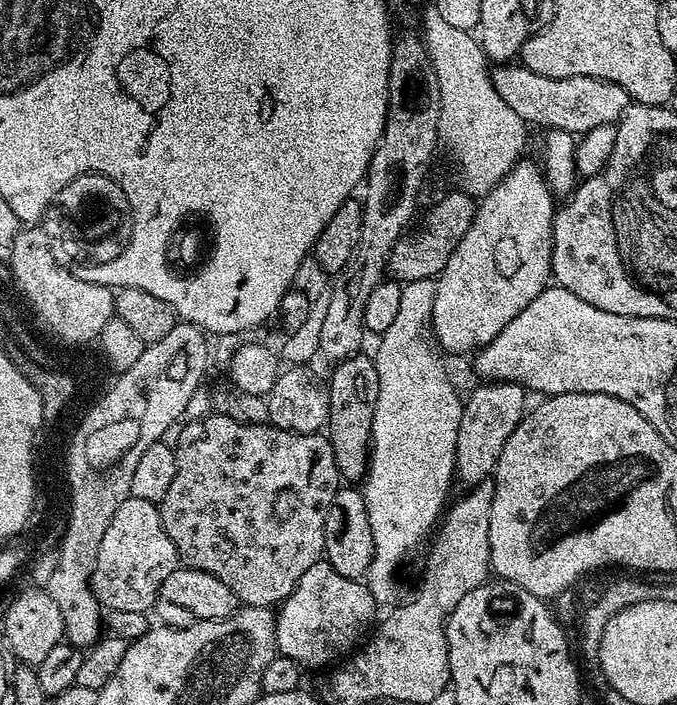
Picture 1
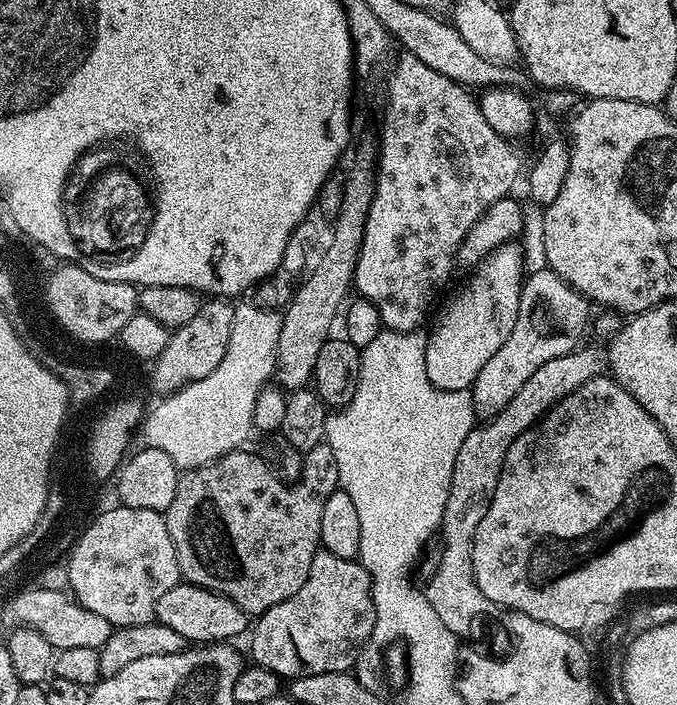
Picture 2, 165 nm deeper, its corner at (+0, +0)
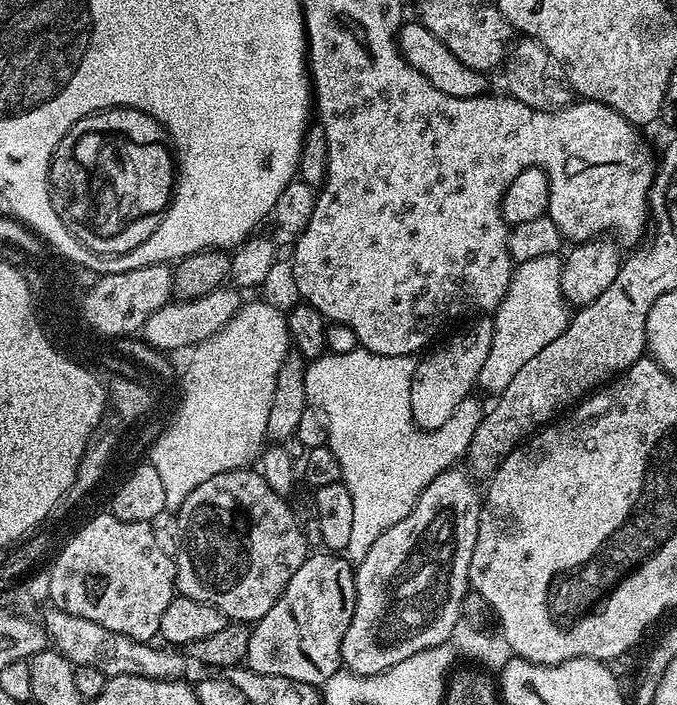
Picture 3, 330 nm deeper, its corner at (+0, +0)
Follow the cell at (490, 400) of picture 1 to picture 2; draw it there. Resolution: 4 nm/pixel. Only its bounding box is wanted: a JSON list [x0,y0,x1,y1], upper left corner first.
[470,267,590,418]

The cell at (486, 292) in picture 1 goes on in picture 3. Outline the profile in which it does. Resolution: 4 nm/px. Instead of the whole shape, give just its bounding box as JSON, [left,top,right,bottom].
[410,319,494,432]

